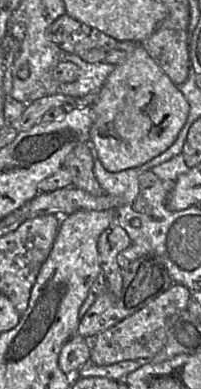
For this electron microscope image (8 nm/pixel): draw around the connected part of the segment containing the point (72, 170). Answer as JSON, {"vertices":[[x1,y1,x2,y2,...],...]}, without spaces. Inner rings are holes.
{"vertices":[[90,143,79,144,68,154,64,165,39,184,39,192,74,186,94,196,106,194,94,175,96,158]]}

